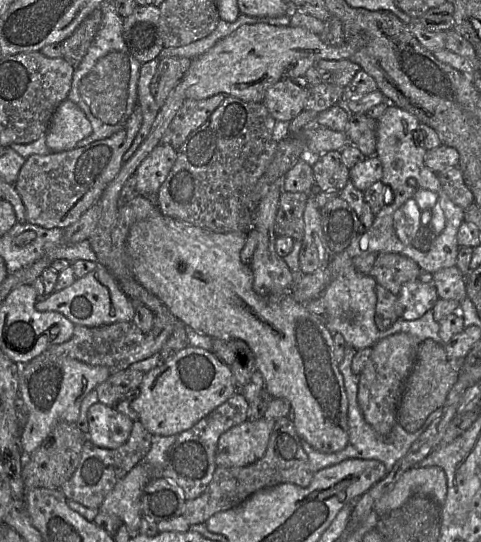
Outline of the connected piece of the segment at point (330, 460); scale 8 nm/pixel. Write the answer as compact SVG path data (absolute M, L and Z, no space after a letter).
M348 346L345 349L345 355L342 362L339 363L339 369L343 375L344 386L348 399L348 431L349 440L347 446L335 453L321 453L315 450L307 441L302 441L302 446L308 455L311 469L315 473L324 468L334 466L347 459L364 459L364 460L378 460L384 464L387 473L389 473L395 464L402 459L411 448L412 444L429 428L429 426L439 417L443 415L443 407L438 408L429 415L424 425L414 433L408 433L402 428L399 423L396 423L391 432L387 436L382 436L377 433L364 419L361 408L358 404L358 385L359 375L354 374L351 369L351 364L357 349Z

